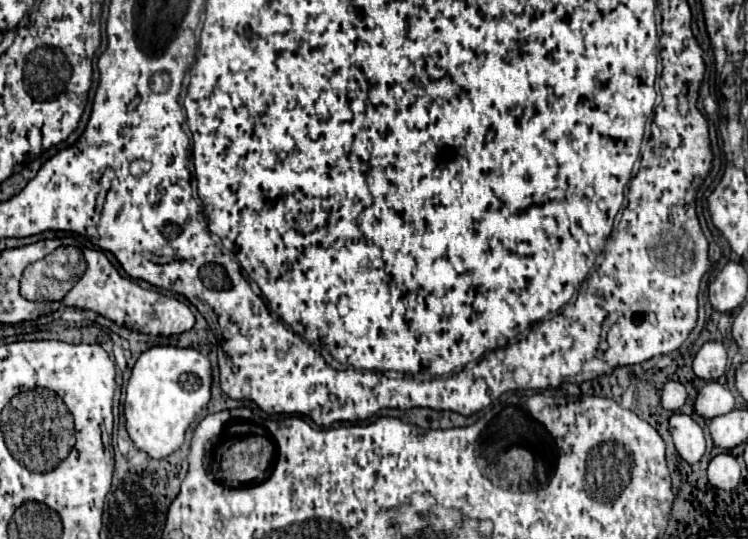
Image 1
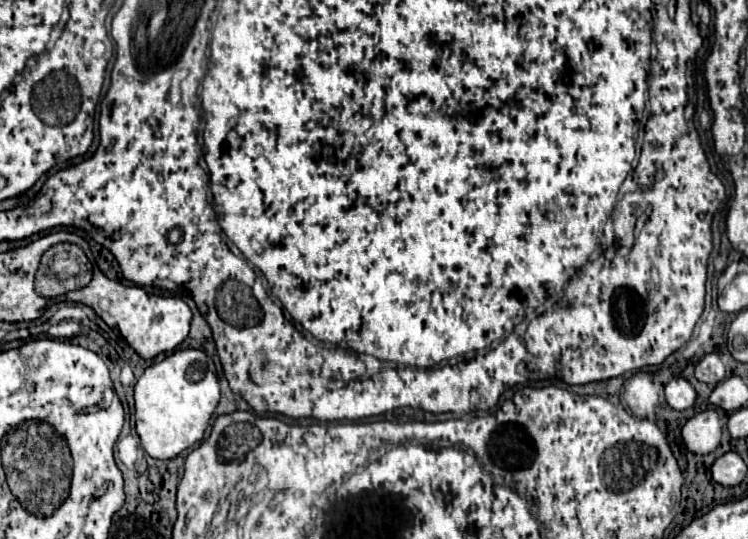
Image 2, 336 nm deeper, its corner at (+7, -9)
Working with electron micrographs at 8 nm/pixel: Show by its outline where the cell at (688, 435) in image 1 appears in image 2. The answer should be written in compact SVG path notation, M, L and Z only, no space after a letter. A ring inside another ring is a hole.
M715 409L701 411L699 415L691 417L685 423L681 435L683 435L683 441L685 441L689 451L693 451L697 455L711 453L721 441L719 413Z

